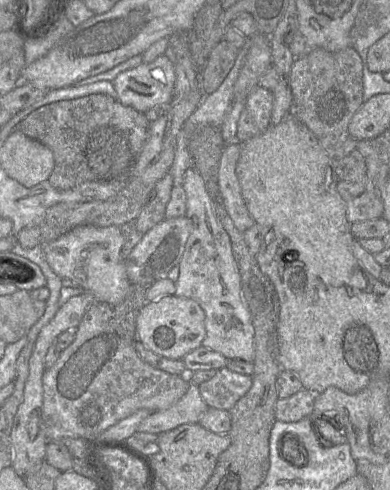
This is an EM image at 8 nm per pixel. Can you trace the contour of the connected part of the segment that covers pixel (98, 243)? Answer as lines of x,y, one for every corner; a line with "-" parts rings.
77,226
43,246
46,261
61,278
68,278
94,295
97,301
111,305
121,303
128,295
129,282
122,259
124,238
117,226

